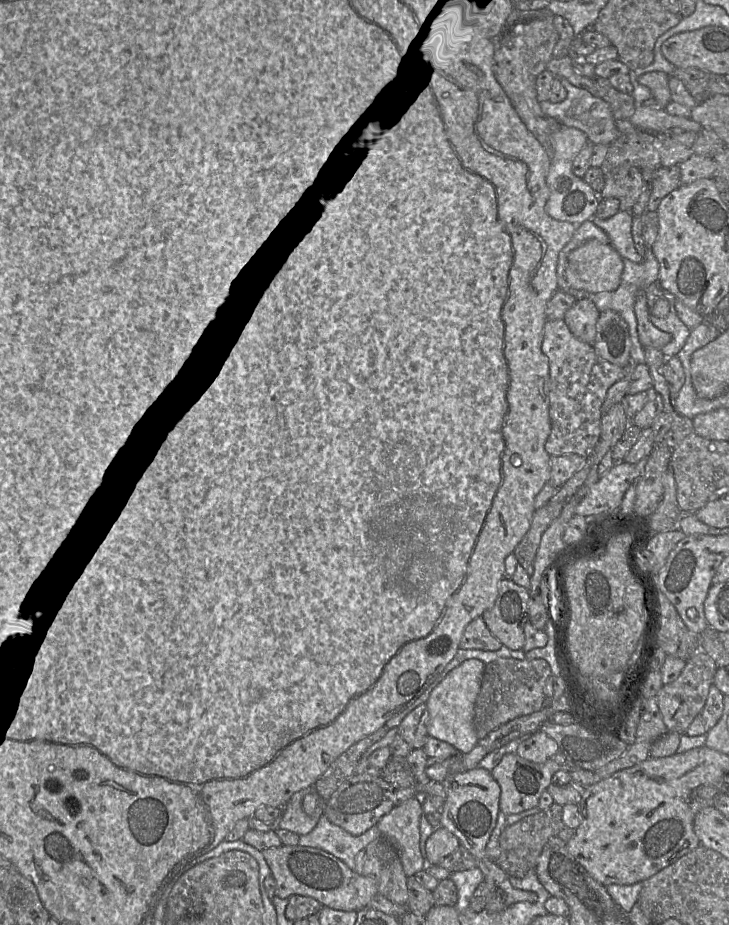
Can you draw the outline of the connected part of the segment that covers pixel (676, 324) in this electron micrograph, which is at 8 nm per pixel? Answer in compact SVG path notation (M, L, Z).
M663 289L662 294L669 303L670 312L665 318L657 318L650 314L650 321L659 330L671 334L671 341L661 349L667 358L676 356L680 352L690 335L691 329L679 319L676 313L676 297L665 289Z

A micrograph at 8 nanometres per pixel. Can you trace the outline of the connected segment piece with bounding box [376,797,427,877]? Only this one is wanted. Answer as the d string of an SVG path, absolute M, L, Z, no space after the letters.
M412 797L399 806L394 806L376 824L382 837L397 850L407 877L426 868L420 851L420 817L422 806Z

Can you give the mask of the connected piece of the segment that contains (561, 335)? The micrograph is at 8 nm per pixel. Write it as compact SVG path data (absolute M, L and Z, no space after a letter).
M564 319L547 320L542 351L549 360L551 433L545 443L550 456L578 454L589 457L601 435L602 405L609 388L625 376L625 368L600 357L593 345L576 338Z

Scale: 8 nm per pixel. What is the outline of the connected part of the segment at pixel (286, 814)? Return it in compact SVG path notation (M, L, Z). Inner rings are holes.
M305 788L292 795L283 807L282 815L277 822L279 829L289 830L298 835L306 835L313 830L320 817L309 816L302 809L302 799L311 791L315 790L313 788Z

